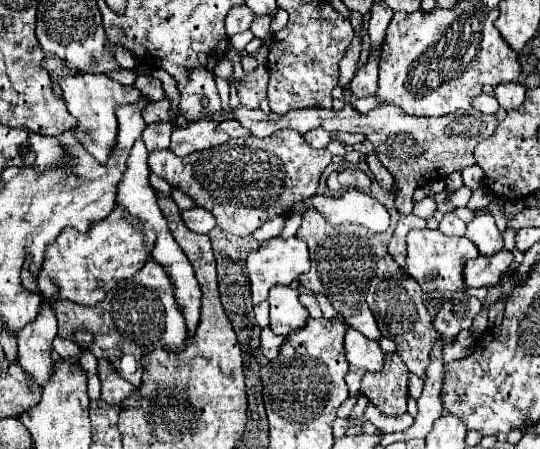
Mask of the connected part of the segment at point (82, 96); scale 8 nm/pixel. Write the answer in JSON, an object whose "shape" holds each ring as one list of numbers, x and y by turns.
{"shape":[[105,74,67,76,67,78,59,80,59,86,63,88,63,100,67,104,69,114,77,118,77,126,71,128,75,138,79,138,79,142,87,148,87,152,91,152,101,164,105,164,117,144,119,124,117,124,115,108,123,106,123,104,137,104,141,100,139,90,135,90,131,86,123,86,123,84,107,78]]}

